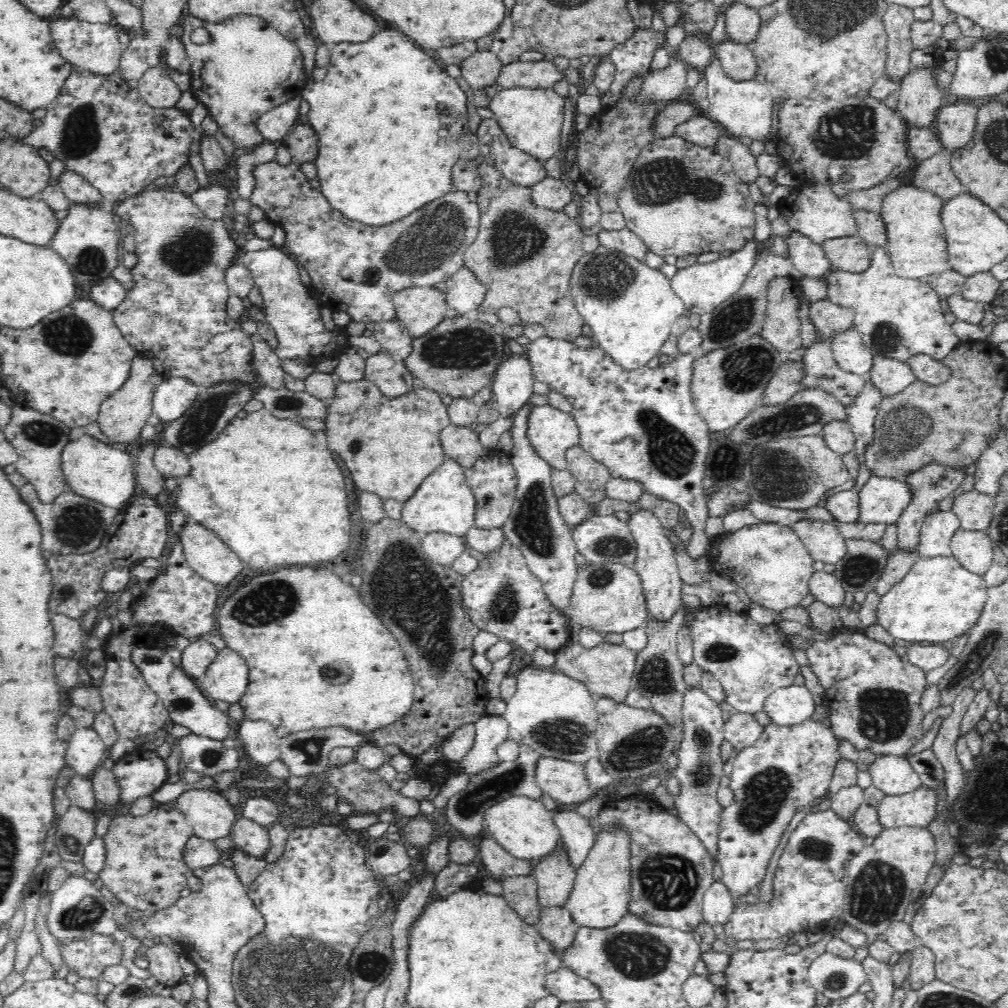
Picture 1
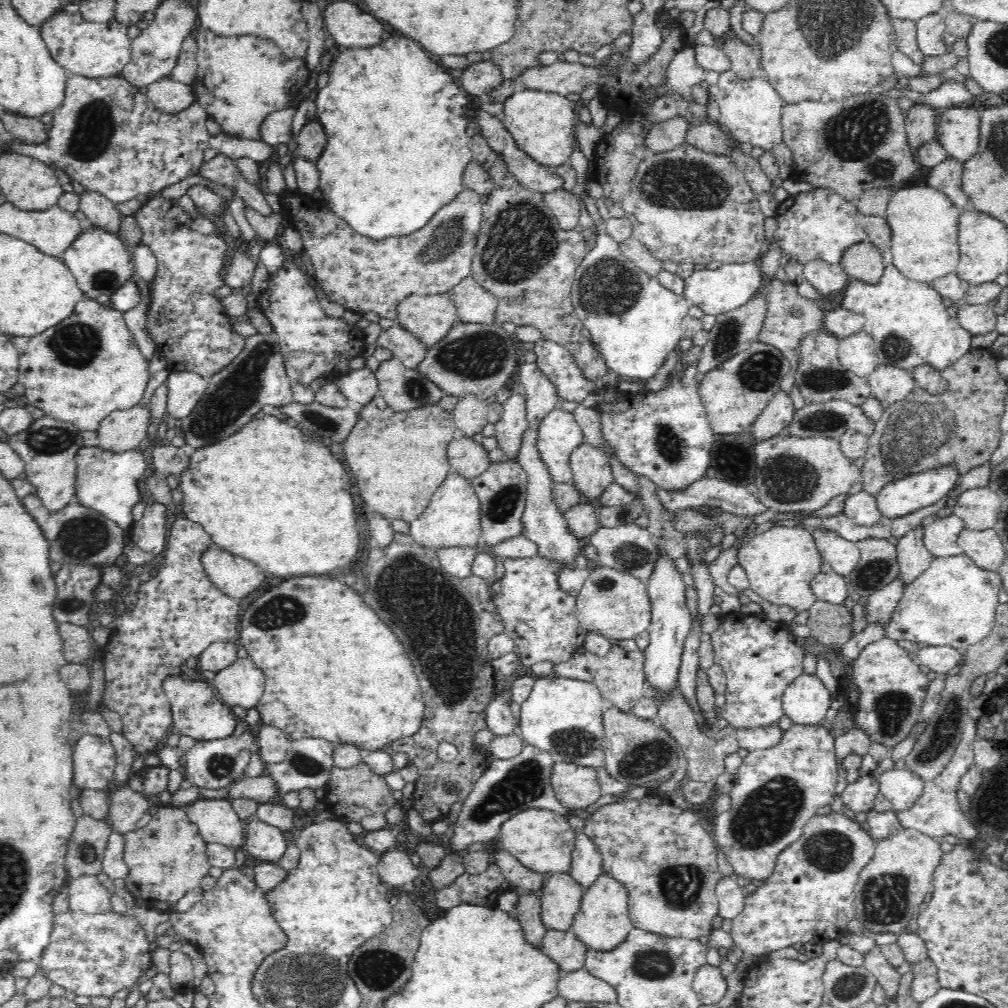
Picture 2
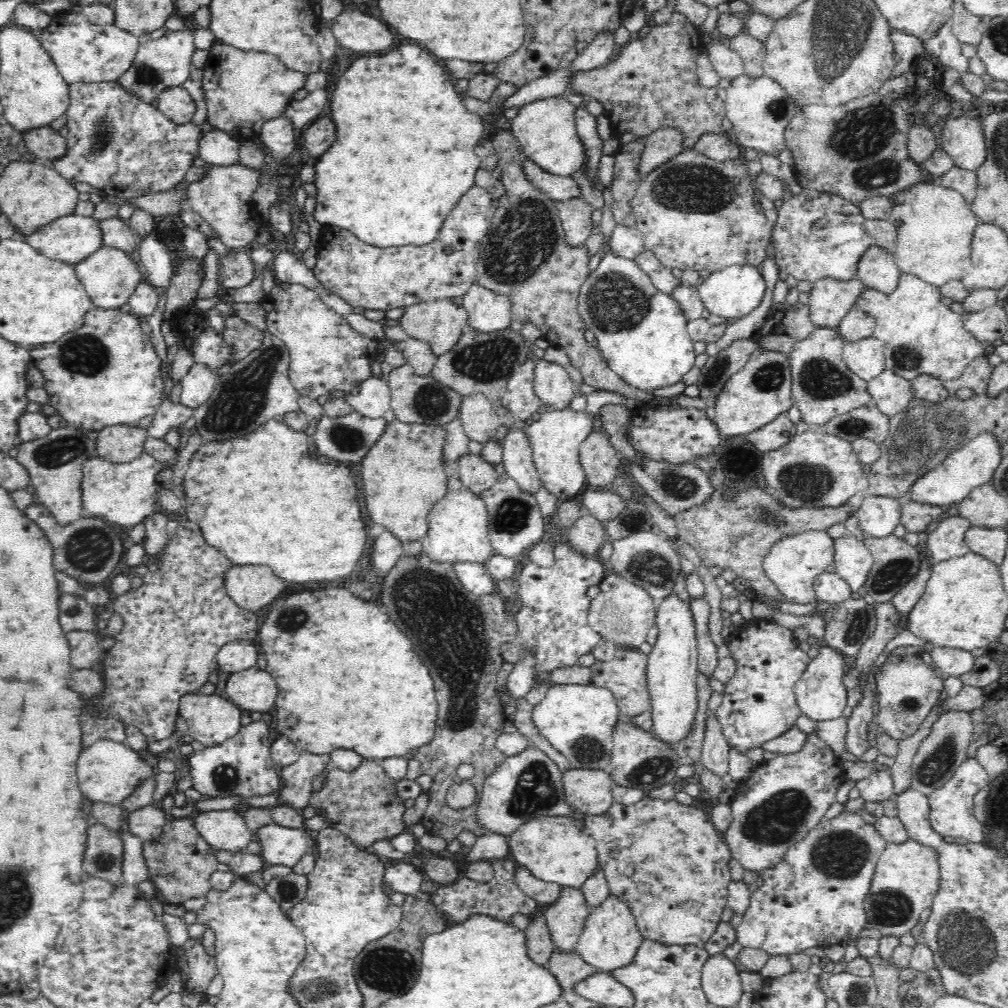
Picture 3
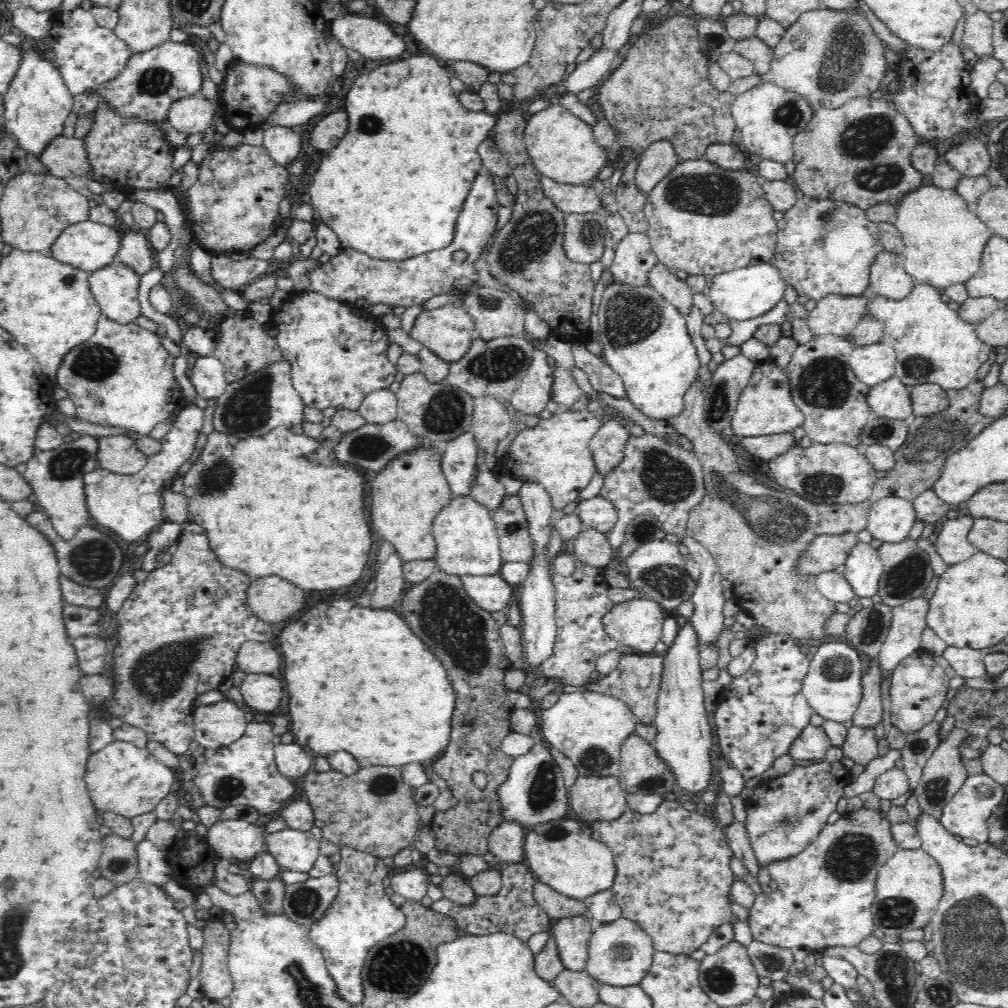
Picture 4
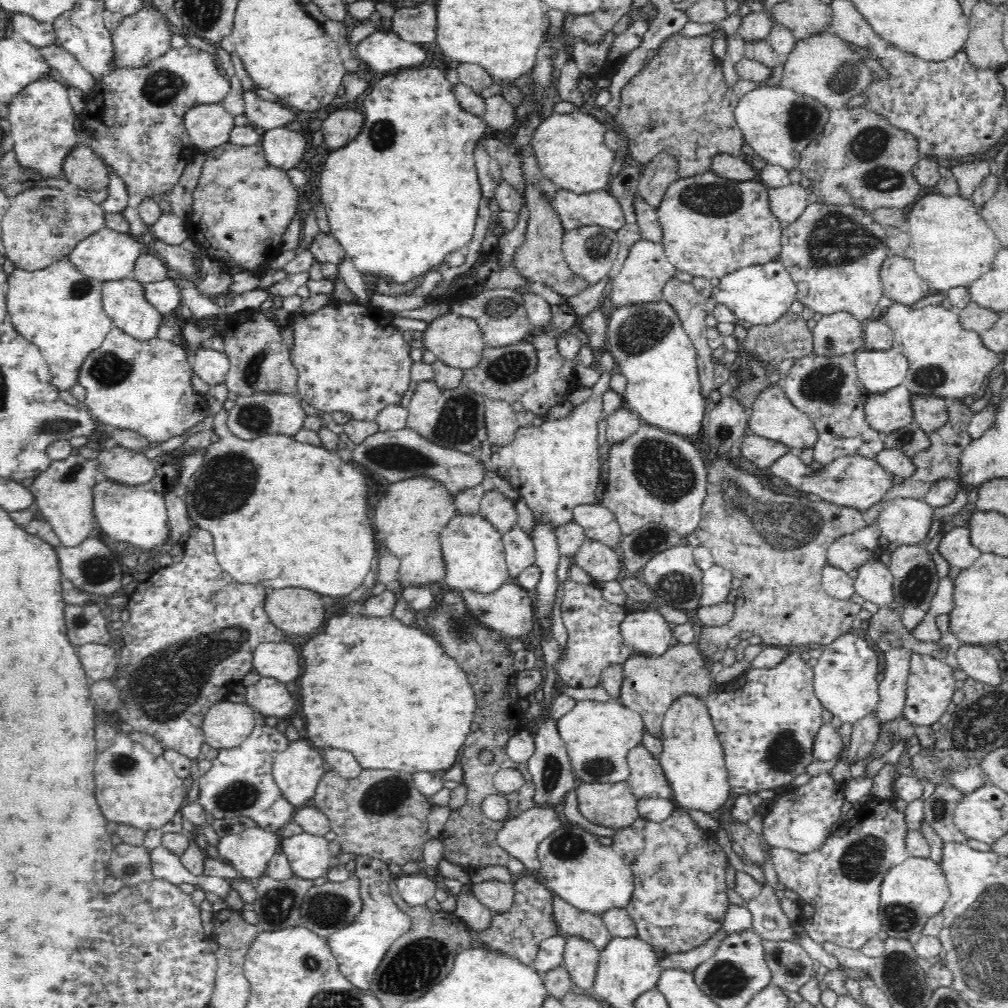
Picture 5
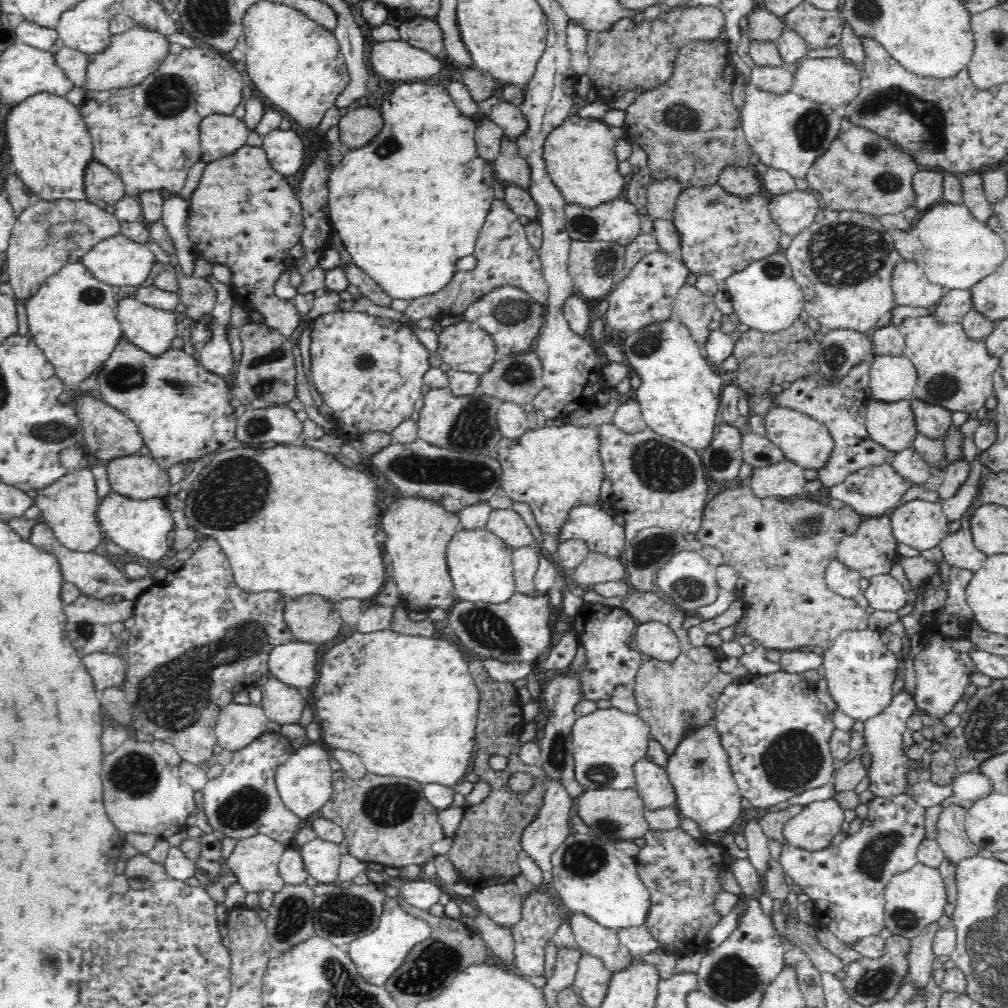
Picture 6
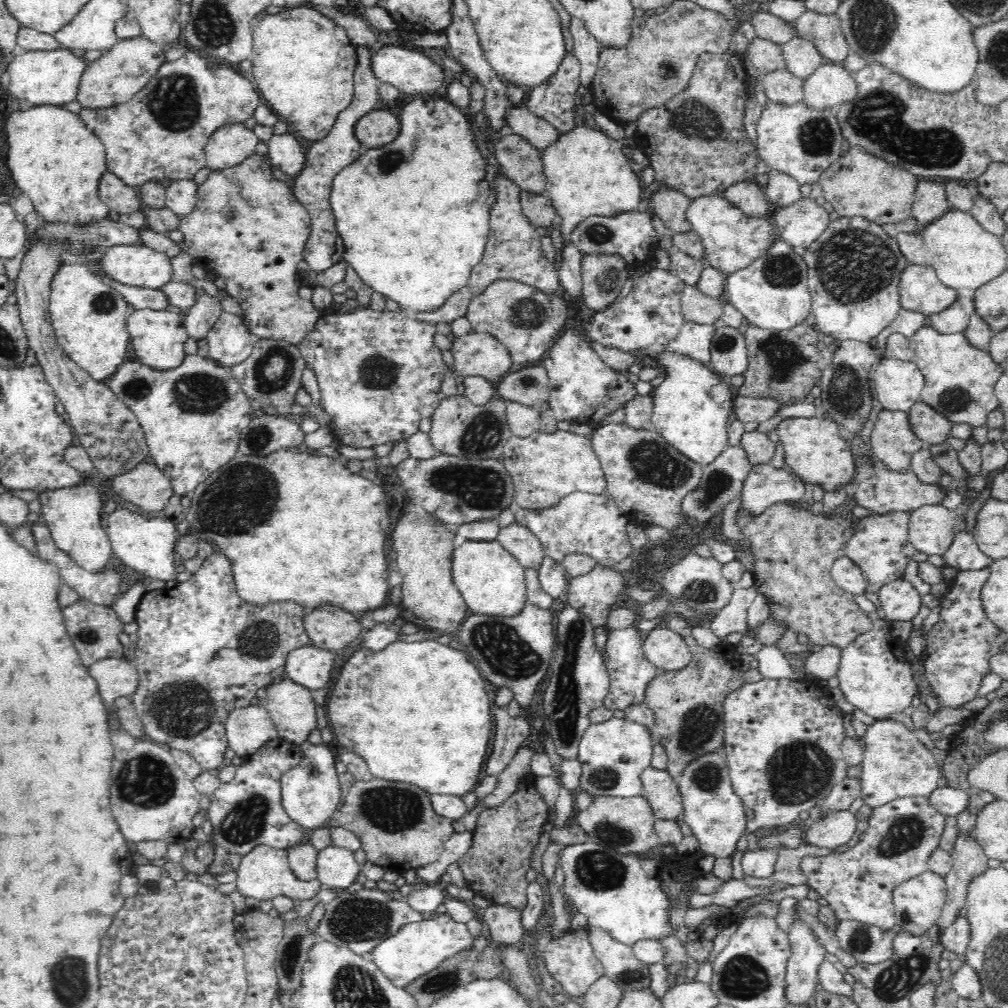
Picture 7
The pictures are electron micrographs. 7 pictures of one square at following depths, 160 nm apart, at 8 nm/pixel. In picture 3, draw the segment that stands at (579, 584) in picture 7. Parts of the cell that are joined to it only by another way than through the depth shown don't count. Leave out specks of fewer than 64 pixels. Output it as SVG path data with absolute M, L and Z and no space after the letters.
M590 512L576 519L569 529L569 545L585 555L597 557L602 544L609 539L604 531L604 523Z

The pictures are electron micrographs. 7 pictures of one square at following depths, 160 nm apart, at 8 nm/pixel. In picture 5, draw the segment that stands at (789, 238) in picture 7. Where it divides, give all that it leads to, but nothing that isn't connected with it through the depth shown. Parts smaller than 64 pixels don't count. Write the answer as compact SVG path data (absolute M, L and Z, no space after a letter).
M788 184L780 188L766 187L772 213L780 222L792 222L808 205L809 192L802 184Z

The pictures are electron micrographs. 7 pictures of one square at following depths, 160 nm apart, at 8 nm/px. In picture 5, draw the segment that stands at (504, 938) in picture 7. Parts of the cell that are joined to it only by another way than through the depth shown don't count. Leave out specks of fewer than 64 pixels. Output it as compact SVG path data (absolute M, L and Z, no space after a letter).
M496 879L477 882L471 886L472 894L492 912L505 911L513 899L513 883Z

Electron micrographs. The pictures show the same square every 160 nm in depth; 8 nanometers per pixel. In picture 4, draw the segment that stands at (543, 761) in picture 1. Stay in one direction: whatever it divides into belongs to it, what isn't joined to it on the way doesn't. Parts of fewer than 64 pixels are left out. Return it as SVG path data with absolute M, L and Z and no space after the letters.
M579 774L567 791L570 792L570 808L582 821L610 821L620 818L620 814L628 808L626 792L614 775Z

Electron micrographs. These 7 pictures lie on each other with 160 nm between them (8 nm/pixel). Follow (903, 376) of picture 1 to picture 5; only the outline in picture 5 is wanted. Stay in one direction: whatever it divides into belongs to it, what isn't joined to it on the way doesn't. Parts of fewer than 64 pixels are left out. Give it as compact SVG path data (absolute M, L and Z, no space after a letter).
M903 382L881 393L869 393L865 402L868 422L880 433L910 424L913 421L912 395Z

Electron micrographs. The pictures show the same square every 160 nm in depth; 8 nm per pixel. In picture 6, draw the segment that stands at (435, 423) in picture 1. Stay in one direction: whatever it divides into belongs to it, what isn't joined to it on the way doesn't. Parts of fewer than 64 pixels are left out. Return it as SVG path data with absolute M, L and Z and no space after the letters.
M408 495L396 498L382 512L382 532L386 532L386 558L390 561L390 572L401 595L405 608L411 610L450 610L456 604L453 584L446 561L448 542L452 534L463 530L459 513L449 511L436 499Z

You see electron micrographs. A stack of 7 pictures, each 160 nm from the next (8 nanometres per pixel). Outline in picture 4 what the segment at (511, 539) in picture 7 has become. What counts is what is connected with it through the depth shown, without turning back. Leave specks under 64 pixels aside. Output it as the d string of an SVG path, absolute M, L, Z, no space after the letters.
M481 466L475 470L475 477L469 492L476 501L487 506L488 510L493 511L497 507L504 491L504 485L500 483L500 475L497 475L492 469Z

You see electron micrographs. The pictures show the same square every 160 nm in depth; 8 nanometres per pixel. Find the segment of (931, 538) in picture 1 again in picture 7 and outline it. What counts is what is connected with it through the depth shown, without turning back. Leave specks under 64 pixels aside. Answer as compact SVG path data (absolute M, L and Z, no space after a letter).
M966 531L955 534L943 558L945 566L951 567L953 571L982 570L993 562L980 551L971 532Z

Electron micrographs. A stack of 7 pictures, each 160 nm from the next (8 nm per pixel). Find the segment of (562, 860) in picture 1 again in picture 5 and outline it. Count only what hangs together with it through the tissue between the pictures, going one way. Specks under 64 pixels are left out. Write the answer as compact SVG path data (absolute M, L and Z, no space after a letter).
M580 935L565 937L562 964L569 972L572 983L591 992L598 959L598 947L592 941Z

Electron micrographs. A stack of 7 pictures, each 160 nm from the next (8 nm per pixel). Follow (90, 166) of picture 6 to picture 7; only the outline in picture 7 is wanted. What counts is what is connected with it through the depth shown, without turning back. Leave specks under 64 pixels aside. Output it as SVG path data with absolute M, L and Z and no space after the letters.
M106 170L100 175L98 182L98 199L104 203L110 213L121 217L140 209L137 189L127 186L115 174Z

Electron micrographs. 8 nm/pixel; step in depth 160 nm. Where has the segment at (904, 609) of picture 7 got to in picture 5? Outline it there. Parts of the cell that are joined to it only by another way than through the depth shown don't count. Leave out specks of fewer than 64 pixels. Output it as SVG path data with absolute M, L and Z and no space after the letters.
M880 558L866 560L856 568L855 593L879 607L894 605L892 574Z

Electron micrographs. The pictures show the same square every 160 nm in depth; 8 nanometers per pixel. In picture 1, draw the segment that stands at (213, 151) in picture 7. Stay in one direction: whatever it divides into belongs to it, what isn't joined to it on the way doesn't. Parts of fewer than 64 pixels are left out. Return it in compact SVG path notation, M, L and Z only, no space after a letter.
M152 66L145 70L138 80L138 96L151 108L173 108L174 103L182 92L164 70Z

